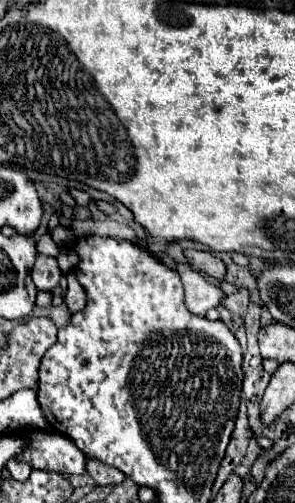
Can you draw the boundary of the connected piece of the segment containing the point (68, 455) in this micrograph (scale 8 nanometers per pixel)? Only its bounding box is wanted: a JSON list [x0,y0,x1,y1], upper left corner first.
[17,431,85,473]

